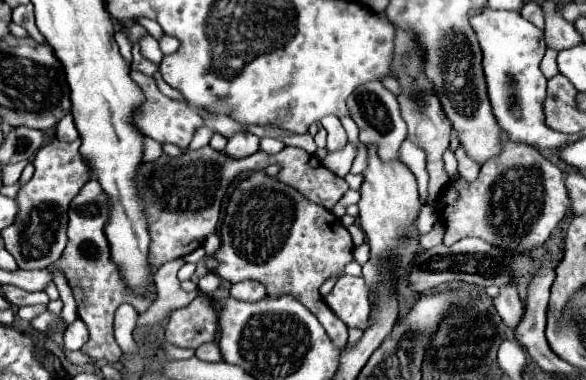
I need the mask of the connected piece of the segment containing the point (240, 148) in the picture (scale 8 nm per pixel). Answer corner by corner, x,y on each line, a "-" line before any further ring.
240,131
228,139
228,145
224,147
224,153
238,159
248,157
260,149
260,139
248,131

